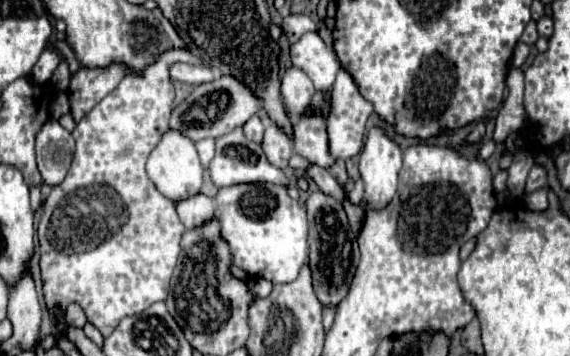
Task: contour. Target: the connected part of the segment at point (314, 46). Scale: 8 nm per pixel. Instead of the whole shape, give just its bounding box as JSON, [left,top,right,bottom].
[290,33,340,89]

